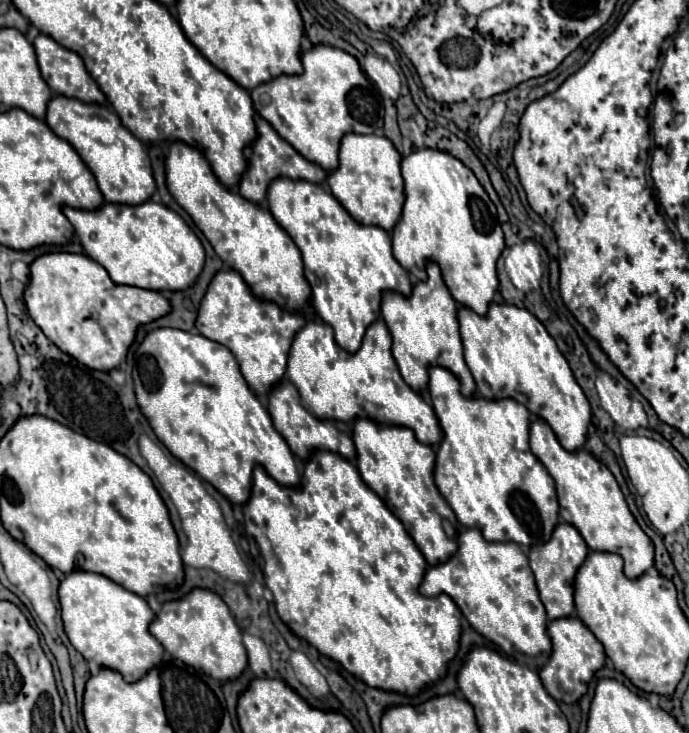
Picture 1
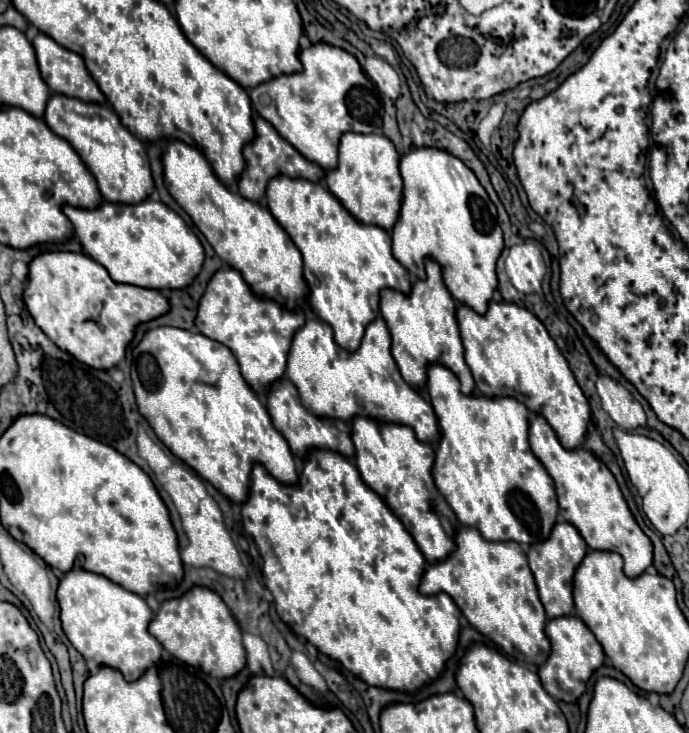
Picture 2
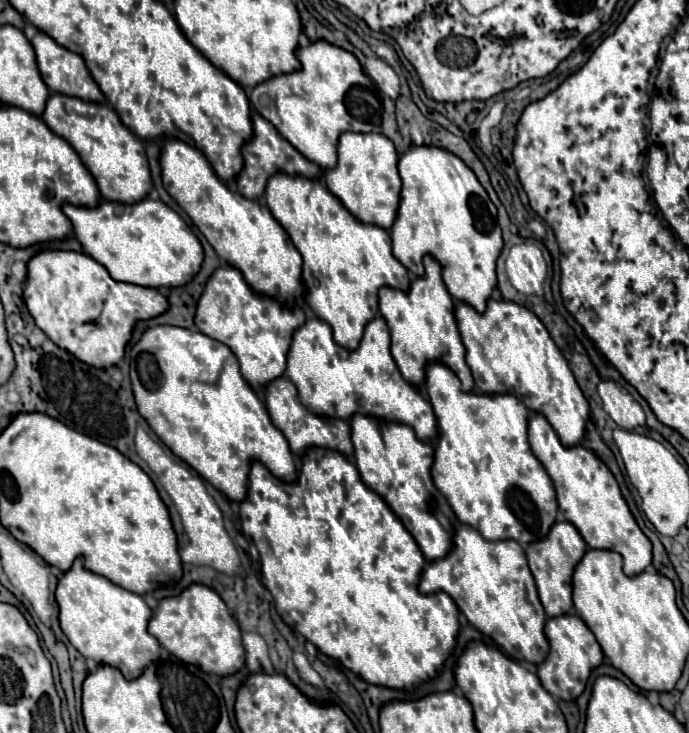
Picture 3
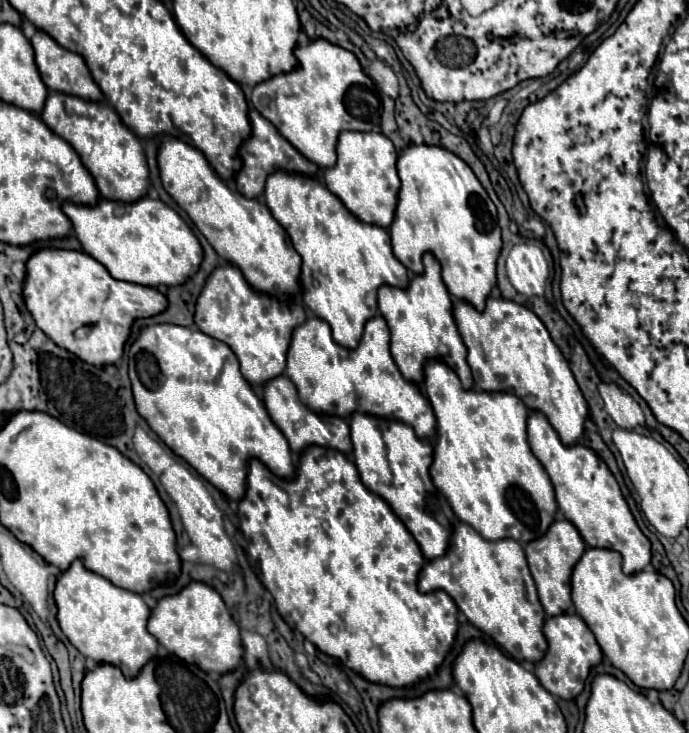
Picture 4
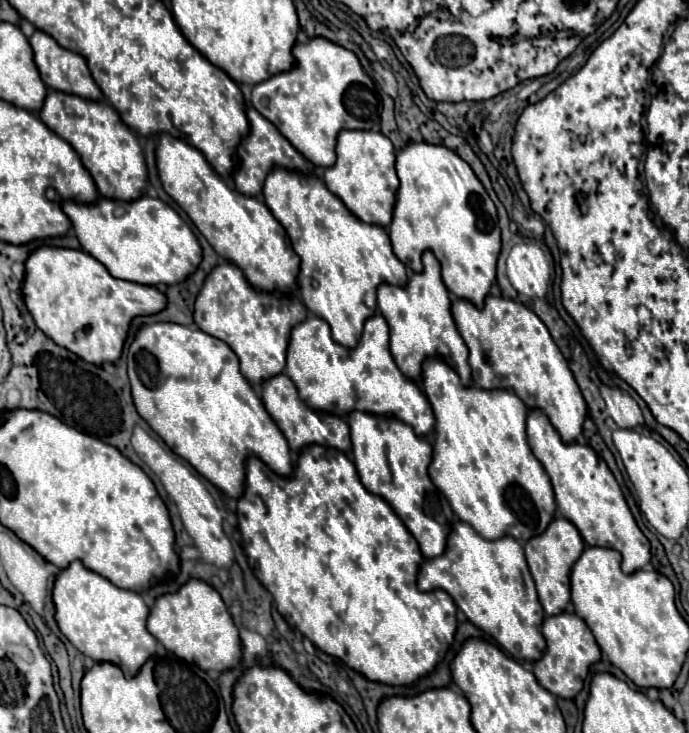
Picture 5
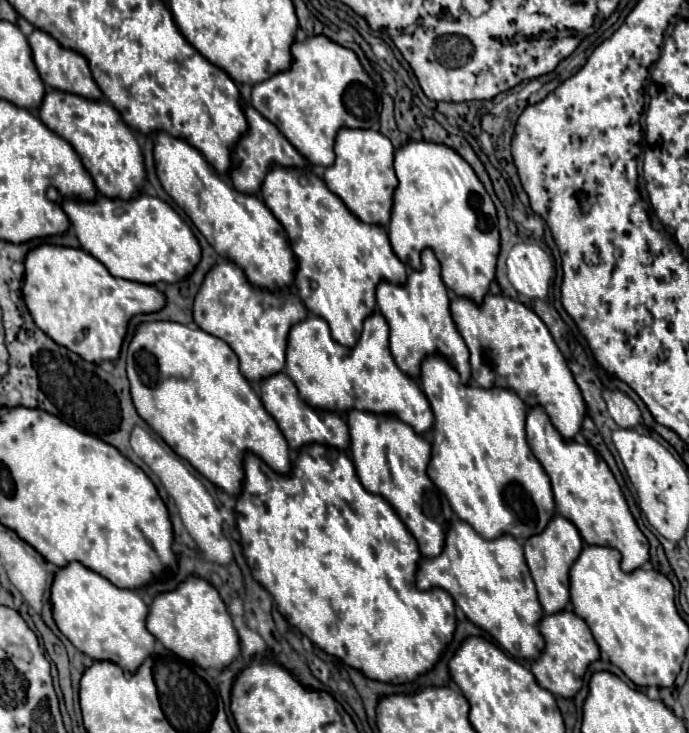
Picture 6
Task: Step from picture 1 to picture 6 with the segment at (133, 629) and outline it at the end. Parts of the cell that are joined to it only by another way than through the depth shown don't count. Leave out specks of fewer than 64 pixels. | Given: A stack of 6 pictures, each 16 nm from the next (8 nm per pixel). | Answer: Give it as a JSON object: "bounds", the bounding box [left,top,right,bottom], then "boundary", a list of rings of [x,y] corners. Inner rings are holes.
{"bounds":[52,562,156,676],"boundary":[[[70,562],[56,572],[52,606],[60,632],[92,660],[114,662],[126,676],[130,676],[152,654],[156,638],[146,630],[148,606],[144,600],[132,590],[114,586],[110,580],[88,570],[80,562]]]}

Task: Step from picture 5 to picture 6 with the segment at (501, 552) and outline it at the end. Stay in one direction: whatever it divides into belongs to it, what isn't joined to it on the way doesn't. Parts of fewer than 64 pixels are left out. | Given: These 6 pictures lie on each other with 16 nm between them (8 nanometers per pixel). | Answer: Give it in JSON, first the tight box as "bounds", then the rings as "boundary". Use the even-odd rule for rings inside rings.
{"bounds":[416,520,546,660],"boundary":[[[454,520],[446,534],[444,552],[436,558],[422,560],[416,584],[420,590],[446,590],[468,620],[488,632],[512,658],[536,660],[542,654],[546,644],[538,624],[544,618],[544,610],[524,564],[524,548],[516,538],[500,536],[496,540],[484,540],[470,524]]]}

